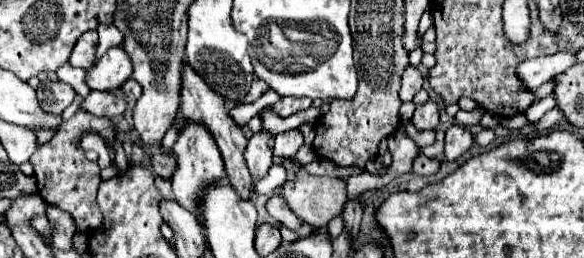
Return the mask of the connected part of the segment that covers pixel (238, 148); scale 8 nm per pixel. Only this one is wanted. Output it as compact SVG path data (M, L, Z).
M184 66L184 74L182 74L182 114L188 116L192 122L196 124L202 124L206 126L206 130L210 130L220 154L222 154L222 160L224 160L224 166L226 166L226 174L228 174L228 182L230 186L238 192L240 198L248 198L248 188L250 188L250 172L248 172L248 166L244 162L244 148L248 144L248 140L244 138L244 132L234 124L234 120L228 116L228 108L224 104L224 100L188 66Z

